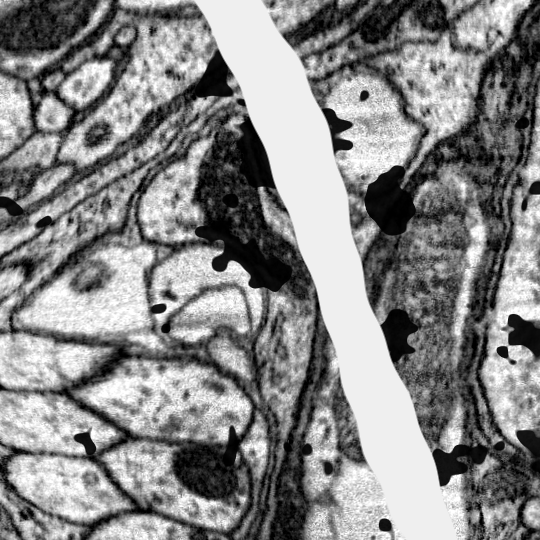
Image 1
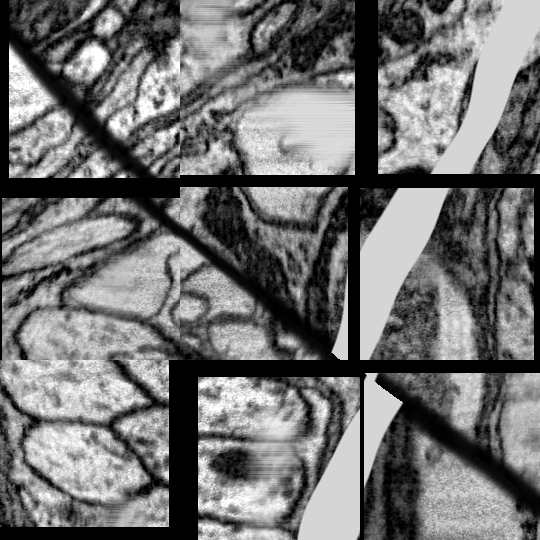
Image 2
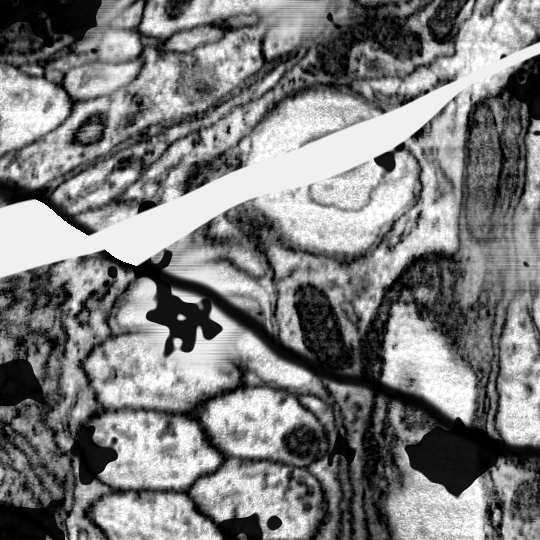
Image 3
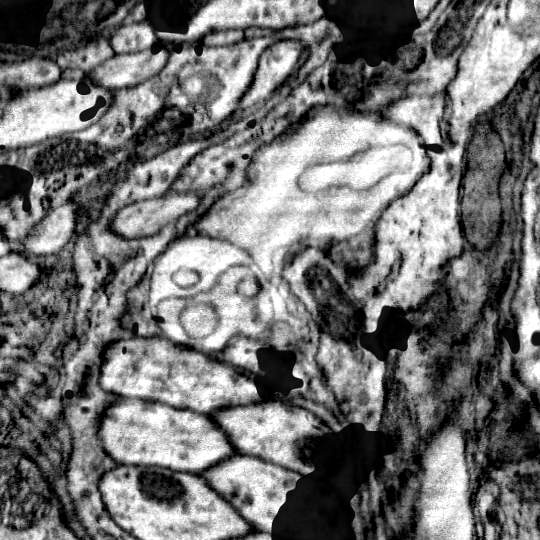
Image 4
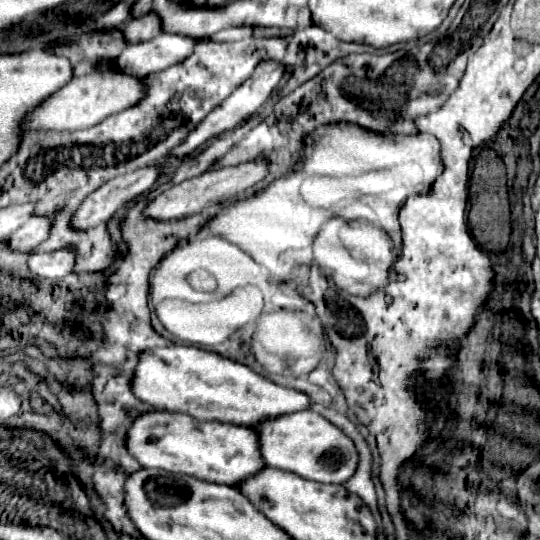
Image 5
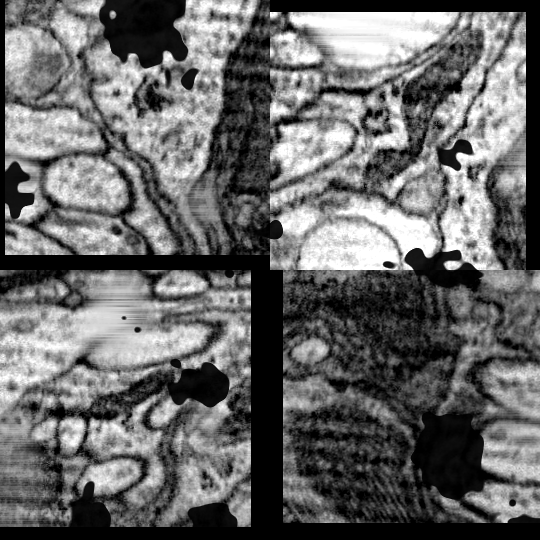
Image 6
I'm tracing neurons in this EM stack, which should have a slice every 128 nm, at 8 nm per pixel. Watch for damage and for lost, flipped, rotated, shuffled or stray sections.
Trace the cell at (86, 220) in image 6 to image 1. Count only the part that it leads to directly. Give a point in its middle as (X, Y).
(213, 489)

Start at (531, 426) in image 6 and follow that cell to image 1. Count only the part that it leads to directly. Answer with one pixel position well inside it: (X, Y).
(31, 422)

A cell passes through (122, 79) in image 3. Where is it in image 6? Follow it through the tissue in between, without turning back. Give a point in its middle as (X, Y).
(179, 282)

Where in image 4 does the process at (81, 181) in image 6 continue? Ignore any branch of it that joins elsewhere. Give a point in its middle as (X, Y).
(289, 436)

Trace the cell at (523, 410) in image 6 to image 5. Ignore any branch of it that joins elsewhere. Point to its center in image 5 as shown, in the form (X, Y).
(183, 379)

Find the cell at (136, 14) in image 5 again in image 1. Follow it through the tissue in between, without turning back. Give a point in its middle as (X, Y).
(124, 39)

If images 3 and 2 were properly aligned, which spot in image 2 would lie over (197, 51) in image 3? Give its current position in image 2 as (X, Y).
(177, 57)

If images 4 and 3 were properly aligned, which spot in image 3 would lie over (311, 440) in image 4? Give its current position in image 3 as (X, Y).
(318, 438)

